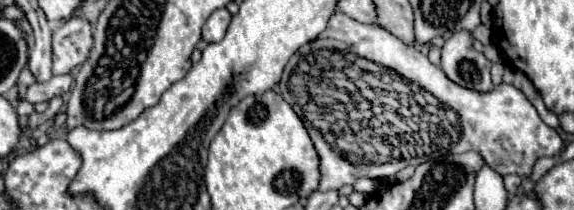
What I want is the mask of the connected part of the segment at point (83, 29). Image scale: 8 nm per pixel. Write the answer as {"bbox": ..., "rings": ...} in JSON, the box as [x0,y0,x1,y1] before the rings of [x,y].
{"bbox":[53,17,93,75],"rings":[[[73,17],[53,31],[53,75],[69,73],[83,65],[93,45],[93,27],[83,17]]]}

